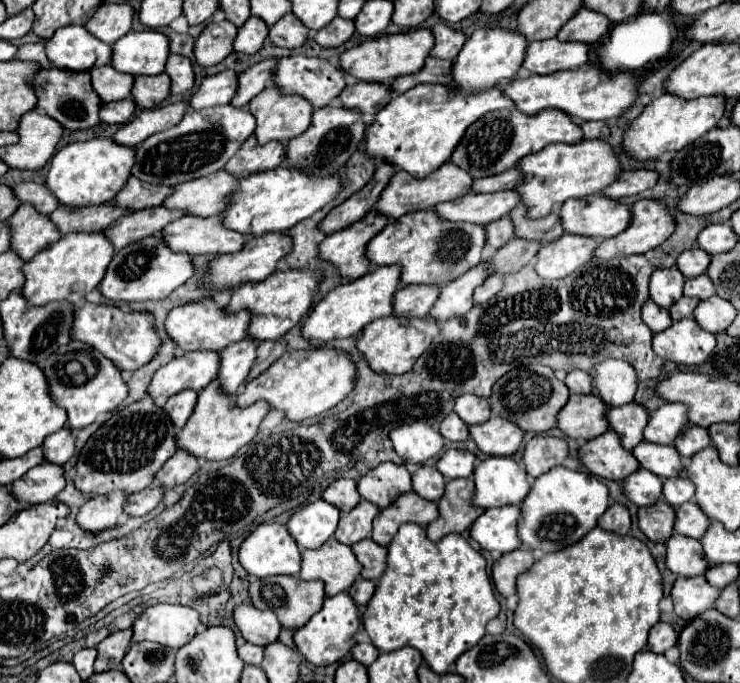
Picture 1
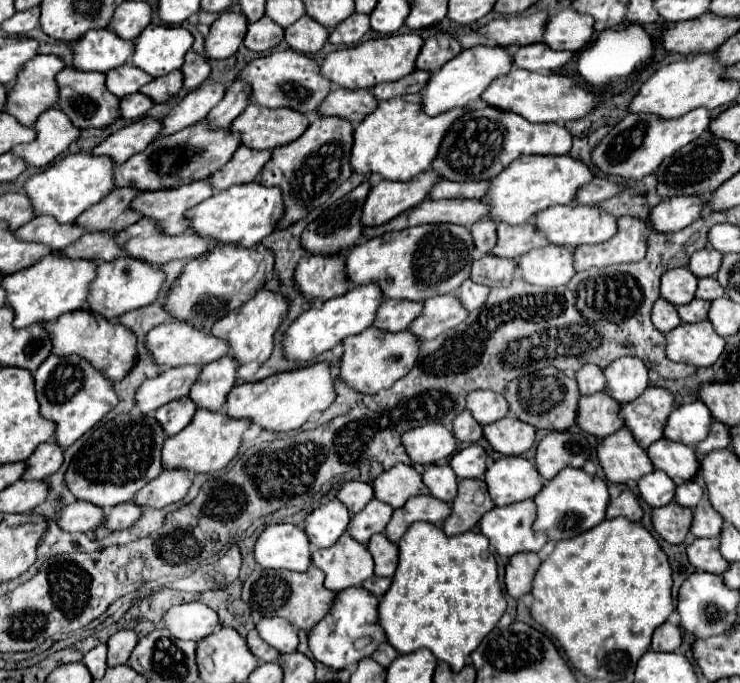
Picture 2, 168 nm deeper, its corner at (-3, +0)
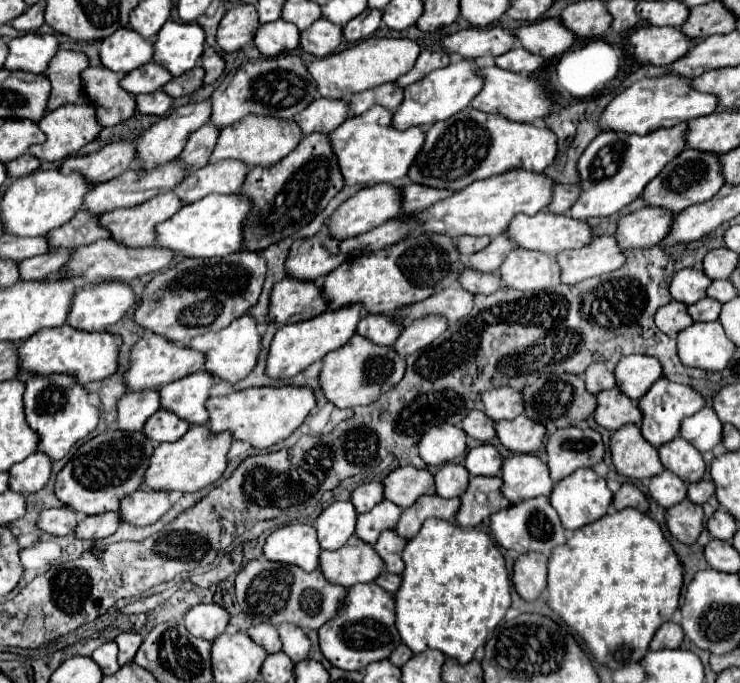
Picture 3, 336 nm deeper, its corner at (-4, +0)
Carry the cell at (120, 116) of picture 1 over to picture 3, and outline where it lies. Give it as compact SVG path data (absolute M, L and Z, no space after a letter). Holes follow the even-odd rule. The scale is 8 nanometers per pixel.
M161 89L147 93L147 95L137 95L137 111L145 115L159 115L163 117L171 109L173 97L165 95Z

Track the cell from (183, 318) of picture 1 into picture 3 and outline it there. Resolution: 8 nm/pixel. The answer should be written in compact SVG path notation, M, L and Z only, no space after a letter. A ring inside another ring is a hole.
M155 333L139 339L133 347L131 347L131 355L129 355L129 369L127 373L123 373L123 381L127 391L143 391L143 389L159 389L167 383L173 383L177 379L183 379L191 373L201 371L205 365L205 355L187 347L179 347L173 341L167 341L165 337L159 337Z

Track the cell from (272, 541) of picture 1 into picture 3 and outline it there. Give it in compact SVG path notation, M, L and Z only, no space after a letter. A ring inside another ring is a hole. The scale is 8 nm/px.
M291 523L273 531L265 541L265 557L271 561L297 565L305 571L319 567L319 541L313 525Z

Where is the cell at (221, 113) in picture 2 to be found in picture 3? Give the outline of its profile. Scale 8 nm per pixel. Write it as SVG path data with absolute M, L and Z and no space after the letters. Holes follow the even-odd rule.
M209 121L207 125L197 129L189 137L185 149L181 151L181 155L177 159L185 161L185 165L189 165L189 171L197 171L197 169L205 167L209 161L209 155L215 149L217 137L219 137L219 129Z

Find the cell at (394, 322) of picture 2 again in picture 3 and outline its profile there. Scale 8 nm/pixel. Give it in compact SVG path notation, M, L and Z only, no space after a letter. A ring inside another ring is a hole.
M365 315L357 325L357 333L377 345L391 347L393 341L399 337L401 329L389 319L389 315Z

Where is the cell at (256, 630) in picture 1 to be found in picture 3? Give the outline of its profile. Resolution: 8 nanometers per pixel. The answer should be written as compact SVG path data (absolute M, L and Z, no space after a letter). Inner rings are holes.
M283 623L283 625L277 625L277 631L283 641L283 653L289 653L289 657L295 663L307 659L307 653L311 649L311 641L301 627L291 625L291 623Z

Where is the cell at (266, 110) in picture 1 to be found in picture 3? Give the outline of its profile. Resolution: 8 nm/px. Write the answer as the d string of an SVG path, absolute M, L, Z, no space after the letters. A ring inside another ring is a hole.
M247 115L219 133L219 141L215 145L213 157L209 157L209 163L217 163L223 159L237 159L243 161L247 167L271 167L277 161L281 161L285 155L289 155L295 149L295 145L299 145L301 137L303 133L295 121Z

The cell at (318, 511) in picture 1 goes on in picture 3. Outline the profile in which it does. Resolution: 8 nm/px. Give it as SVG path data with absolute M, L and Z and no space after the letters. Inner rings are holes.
M339 501L329 505L315 523L319 543L323 549L339 549L353 535L357 511L351 501Z

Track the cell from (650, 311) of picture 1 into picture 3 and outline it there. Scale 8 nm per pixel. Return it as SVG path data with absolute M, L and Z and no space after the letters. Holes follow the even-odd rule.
M671 301L665 307L661 307L655 315L655 325L667 333L667 335L675 335L679 331L683 331L685 327L693 325L693 319L687 313L687 305L679 303L679 301Z

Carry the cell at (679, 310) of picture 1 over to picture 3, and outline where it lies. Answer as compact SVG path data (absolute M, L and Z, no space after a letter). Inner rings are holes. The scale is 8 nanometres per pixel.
M705 297L705 299L689 305L689 315L693 317L693 321L717 321L721 307L723 307L723 303L719 303L717 299Z

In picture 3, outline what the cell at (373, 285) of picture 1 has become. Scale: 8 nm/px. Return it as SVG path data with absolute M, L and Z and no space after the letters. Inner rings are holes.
M349 305L349 307L343 307L339 311L325 311L319 317L313 317L313 319L303 321L303 323L279 327L273 341L271 341L271 347L269 347L265 375L271 377L271 379L295 377L297 373L307 369L311 363L323 359L333 349L339 349L341 345L345 345L347 339L353 337L355 327L357 327L357 323L361 319L361 313L363 313L361 305L359 307Z

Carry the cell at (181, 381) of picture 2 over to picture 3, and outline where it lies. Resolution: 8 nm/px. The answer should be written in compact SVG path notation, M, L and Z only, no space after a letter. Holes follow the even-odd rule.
M145 389L141 393L127 393L117 403L117 429L141 431L145 421L159 409L159 391Z

